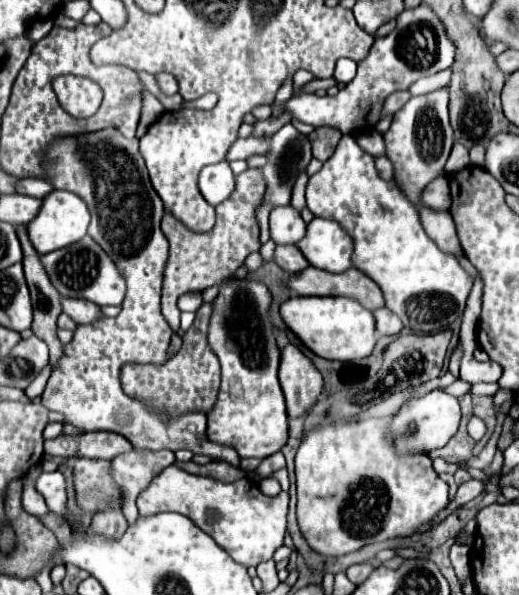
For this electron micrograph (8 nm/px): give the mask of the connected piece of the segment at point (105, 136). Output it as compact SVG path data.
M107 128L95 134L55 140L47 158L47 172L53 186L69 190L85 200L91 212L87 234L109 252L117 268L123 272L123 278L127 280L127 294L119 316L75 328L73 340L63 346L63 356L55 364L55 370L41 394L41 404L47 410L61 412L69 424L79 426L85 432L117 432L125 436L133 448L167 448L173 452L185 448L237 468L237 454L233 448L211 444L205 438L205 414L191 412L179 418L155 414L123 394L119 384L123 364L167 362L167 348L173 334L159 304L163 268L169 252L167 238L159 228L163 202L151 188L147 168L139 154L139 140L127 140L119 130Z

